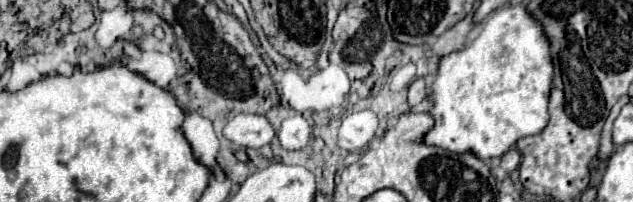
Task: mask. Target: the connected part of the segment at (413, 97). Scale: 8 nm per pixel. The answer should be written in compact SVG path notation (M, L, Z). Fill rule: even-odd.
M416 79L408 87L408 105L410 107L416 107L418 103L422 103L424 97L426 97L426 83L424 83L424 79Z

